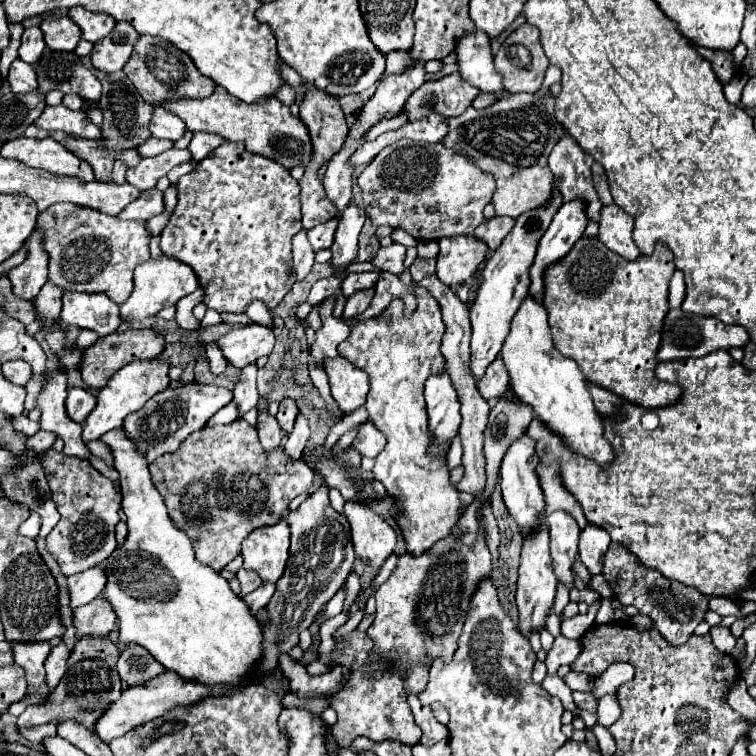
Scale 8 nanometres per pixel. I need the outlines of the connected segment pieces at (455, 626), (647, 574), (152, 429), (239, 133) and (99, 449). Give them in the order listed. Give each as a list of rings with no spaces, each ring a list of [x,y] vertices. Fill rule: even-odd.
[[[474,500],[456,522],[452,534],[438,540],[424,554],[400,556],[388,582],[378,588],[376,618],[366,630],[368,638],[374,642],[366,666],[352,670],[342,690],[322,696],[338,712],[332,734],[342,748],[350,748],[356,736],[366,736],[374,742],[398,740],[406,746],[420,741],[421,730],[406,698],[408,694],[420,694],[427,686],[430,664],[426,666],[422,658],[440,658],[444,662],[454,656],[474,590],[492,574],[492,554],[486,544],[484,516],[480,510],[482,504],[484,500]],[[376,660],[380,660],[380,668],[370,674],[370,666]]]
[[[610,544],[604,556],[604,578],[612,584],[614,596],[624,604],[632,604],[640,614],[652,618],[652,628],[656,628],[672,646],[682,646],[694,634],[694,628],[708,612],[708,596],[702,596],[696,588],[684,586],[676,580],[666,580],[660,572],[646,570],[640,560],[622,548],[620,544]]]
[[[188,382],[178,388],[166,388],[142,408],[142,412],[134,412],[134,416],[126,416],[124,432],[128,440],[136,444],[136,452],[146,456],[146,462],[152,464],[162,454],[172,454],[180,448],[182,440],[186,440],[188,434],[202,428],[210,416],[214,416],[222,406],[226,406],[232,400],[232,392],[226,388],[218,388],[212,384],[198,384]]]
[[[216,86],[210,98],[164,102],[162,106],[180,116],[190,130],[212,132],[220,134],[226,140],[242,142],[248,148],[248,152],[272,158],[286,170],[292,170],[296,166],[306,168],[308,162],[312,160],[312,140],[306,124],[300,118],[292,116],[290,110],[278,98],[264,98],[260,102],[248,104],[238,100],[236,96],[230,96],[226,88]]]
[[[98,440],[98,442],[94,442],[94,444],[86,444],[88,448],[90,448],[90,452],[94,454],[94,456],[98,456],[98,458],[102,458],[110,468],[114,468],[114,460],[112,460],[112,452],[110,452],[110,448],[106,448],[106,444],[102,444],[102,440]]]

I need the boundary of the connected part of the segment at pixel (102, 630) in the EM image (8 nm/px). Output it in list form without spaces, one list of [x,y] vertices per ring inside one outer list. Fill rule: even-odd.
[[[96,598],[90,604],[84,604],[82,608],[74,610],[74,628],[76,628],[76,638],[106,638],[116,626],[114,612],[106,600]]]

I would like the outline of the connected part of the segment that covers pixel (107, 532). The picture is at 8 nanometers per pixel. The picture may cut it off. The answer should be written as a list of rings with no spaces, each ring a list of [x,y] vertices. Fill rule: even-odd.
[[[48,450],[44,454],[46,472],[50,476],[52,500],[60,512],[60,522],[46,536],[46,550],[54,556],[60,566],[60,572],[70,576],[104,562],[112,550],[118,546],[114,538],[114,526],[118,524],[120,492],[114,484],[96,472],[86,460],[66,456],[62,452]],[[74,540],[74,550],[72,550]]]

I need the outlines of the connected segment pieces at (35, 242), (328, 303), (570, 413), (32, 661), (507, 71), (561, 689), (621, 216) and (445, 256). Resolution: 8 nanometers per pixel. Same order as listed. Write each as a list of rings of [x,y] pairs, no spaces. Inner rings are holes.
[[[34,232],[30,236],[26,246],[30,250],[28,258],[20,266],[12,268],[8,272],[8,278],[12,282],[12,294],[16,294],[18,298],[24,298],[24,300],[34,300],[36,294],[40,292],[40,288],[46,284],[48,256],[46,256],[46,252],[42,252],[38,232]]]
[[[328,296],[326,300],[322,300],[318,304],[322,326],[316,330],[314,342],[310,346],[310,354],[316,360],[316,364],[322,368],[324,368],[326,358],[338,358],[340,356],[338,344],[342,340],[346,340],[350,334],[350,326],[342,318],[334,316],[334,306],[336,306],[336,296]]]
[[[530,294],[522,300],[518,312],[512,318],[510,334],[506,336],[500,358],[510,374],[510,384],[516,396],[530,404],[534,416],[542,420],[552,432],[562,436],[564,444],[582,456],[590,456],[598,464],[608,464],[614,460],[610,444],[602,436],[602,416],[596,412],[590,392],[586,390],[586,380],[578,364],[560,354],[550,338],[548,312],[544,304],[534,300]]]
[[[12,642],[12,652],[16,664],[26,670],[26,680],[32,696],[26,702],[18,702],[14,706],[24,708],[24,704],[38,704],[46,700],[48,692],[44,686],[44,660],[52,650],[50,642]]]
[[[522,24],[518,30],[514,30],[500,46],[498,54],[494,56],[494,66],[504,78],[504,88],[512,94],[516,92],[538,92],[544,80],[544,72],[548,68],[548,58],[544,56],[544,50],[538,40],[538,28],[532,24]]]
[[[546,676],[544,682],[542,682],[542,686],[544,686],[550,694],[554,694],[556,698],[560,698],[566,710],[574,710],[574,708],[576,708],[574,702],[572,702],[572,690],[564,684],[562,678],[558,678],[558,676]]]
[[[604,206],[600,210],[598,226],[598,240],[606,244],[612,252],[620,254],[626,260],[636,260],[636,256],[640,256],[640,250],[632,240],[632,216],[620,206]]]
[[[454,236],[454,238],[442,238],[438,240],[438,246],[440,246],[440,252],[436,256],[436,276],[450,288],[462,284],[462,282],[468,282],[478,266],[484,262],[486,258],[486,244],[482,244],[482,240],[474,238],[474,236]]]

